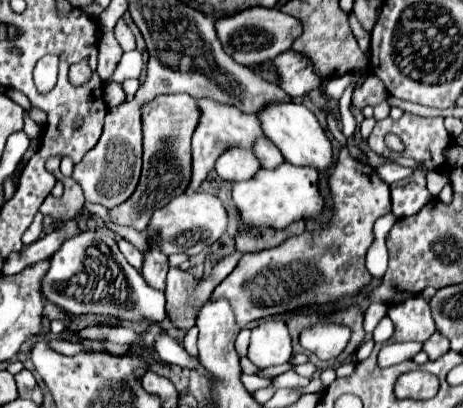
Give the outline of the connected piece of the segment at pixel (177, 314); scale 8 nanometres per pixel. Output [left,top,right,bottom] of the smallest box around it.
[165,252,243,330]

